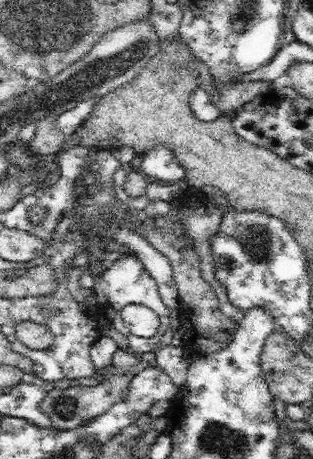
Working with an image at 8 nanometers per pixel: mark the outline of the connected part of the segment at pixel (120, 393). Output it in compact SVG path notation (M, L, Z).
M115 374L108 379L102 378L101 383L94 386L70 386L65 389L53 388L45 394L45 399L40 403L40 410L50 417L50 420L52 420L51 426L55 429L74 431L82 425L88 425L90 420L104 415L118 401L124 399L131 379L131 375Z

